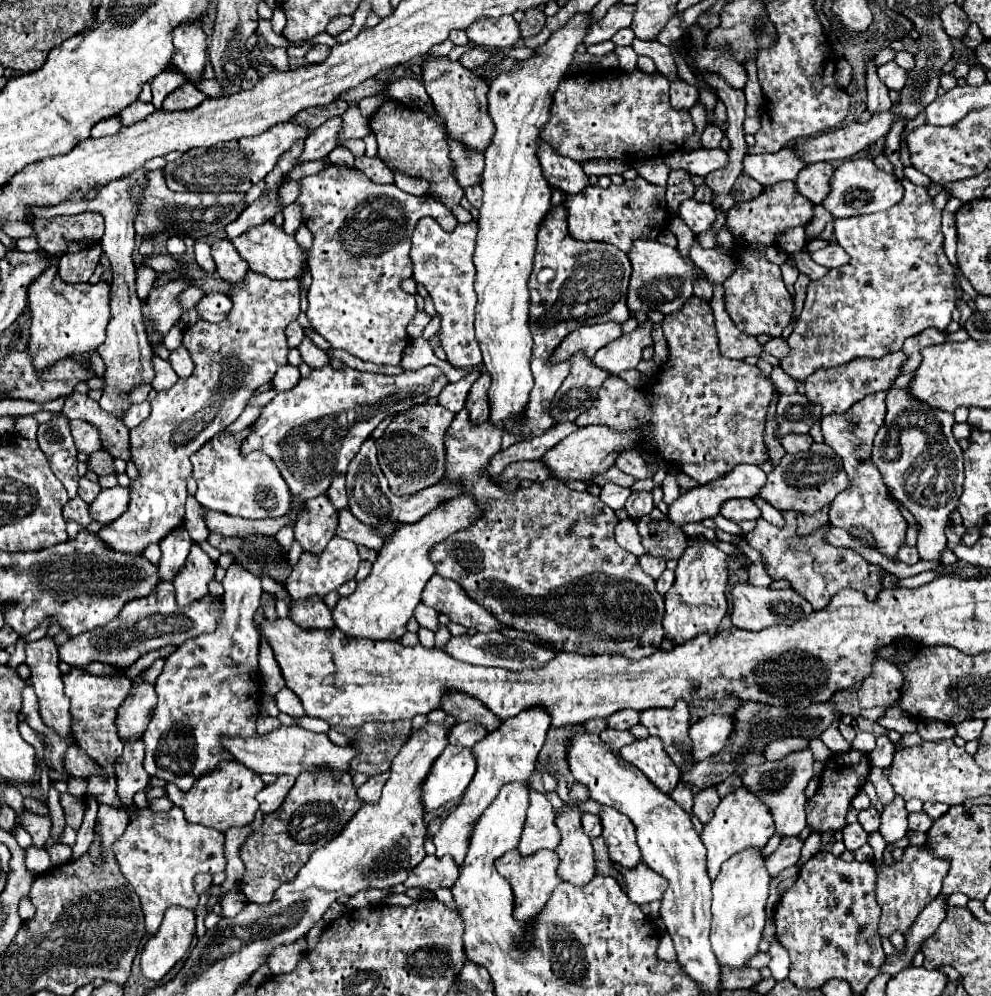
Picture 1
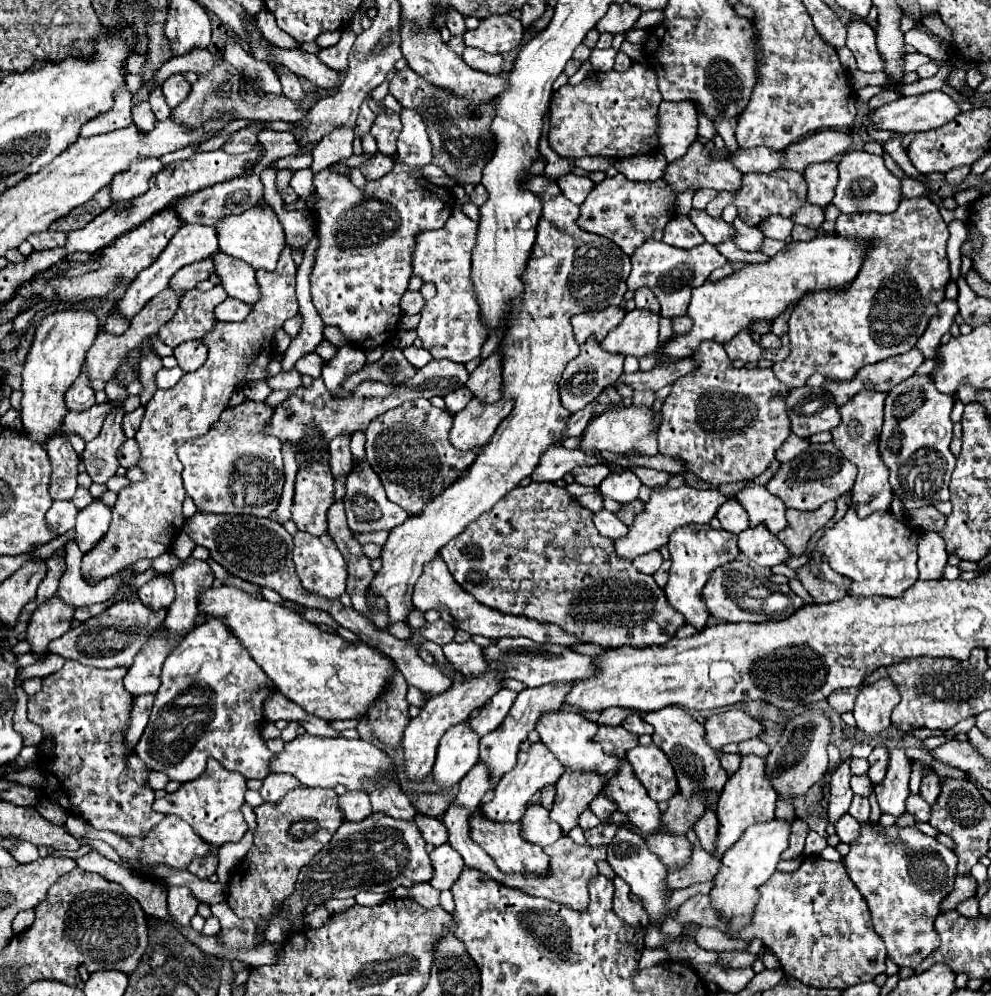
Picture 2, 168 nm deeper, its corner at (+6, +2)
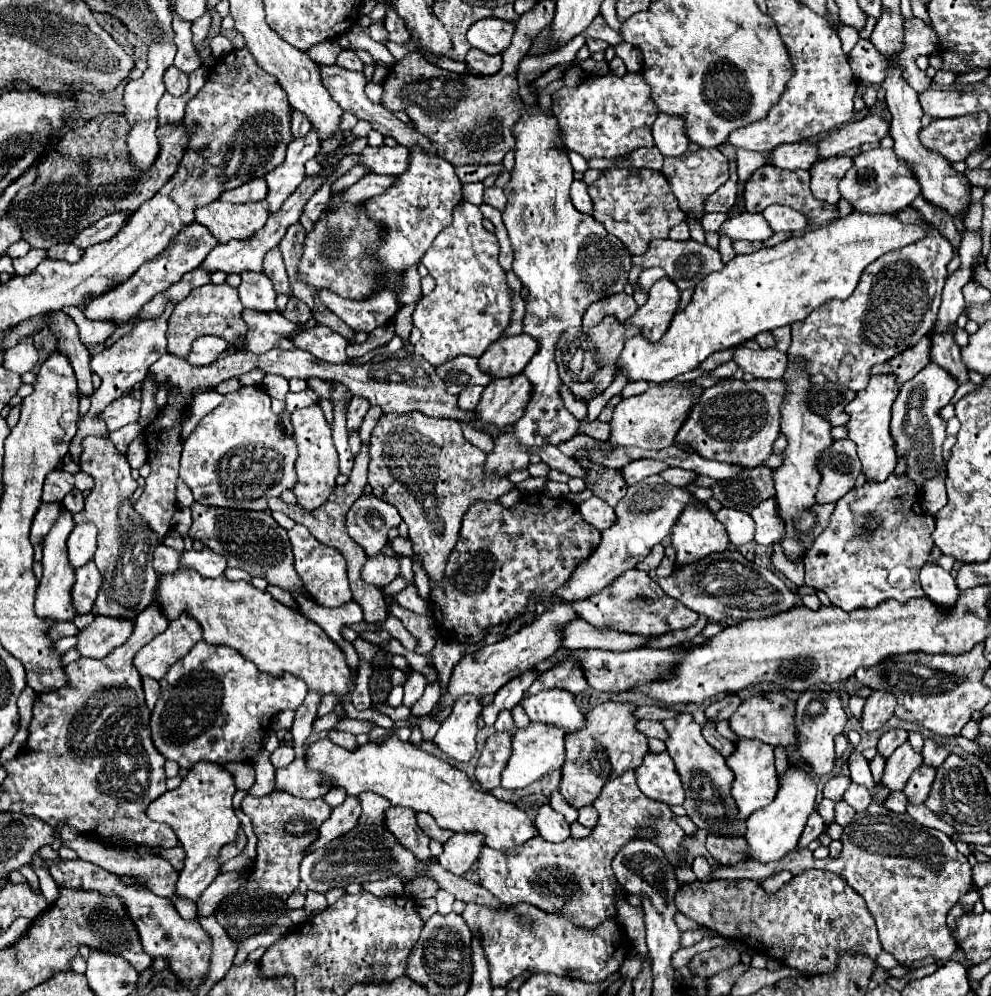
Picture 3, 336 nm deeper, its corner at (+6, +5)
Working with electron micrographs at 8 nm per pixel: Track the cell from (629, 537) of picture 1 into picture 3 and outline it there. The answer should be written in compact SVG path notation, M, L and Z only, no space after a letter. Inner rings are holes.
M593 496L589 500L585 500L581 506L581 516L585 518L585 522L589 522L591 526L595 526L597 530L607 530L609 526L613 526L615 522L615 512L613 508L609 508L605 502L601 502L601 498Z

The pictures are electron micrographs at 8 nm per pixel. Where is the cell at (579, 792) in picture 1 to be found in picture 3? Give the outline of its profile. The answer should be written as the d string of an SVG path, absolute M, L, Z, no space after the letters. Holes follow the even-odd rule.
M605 702L587 712L587 726L565 736L565 764L561 778L561 796L569 806L581 810L583 806L593 804L603 784L621 776L625 770L633 770L643 762L643 756L649 752L647 736L635 730L637 718L633 716L635 704L615 704Z

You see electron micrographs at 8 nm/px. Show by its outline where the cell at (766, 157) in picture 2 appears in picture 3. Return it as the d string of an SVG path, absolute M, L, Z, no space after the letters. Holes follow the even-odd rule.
M797 142L797 144L777 146L775 150L769 152L769 160L773 166L783 168L783 170L797 170L797 168L809 170L811 164L819 160L819 156L817 156L815 146Z

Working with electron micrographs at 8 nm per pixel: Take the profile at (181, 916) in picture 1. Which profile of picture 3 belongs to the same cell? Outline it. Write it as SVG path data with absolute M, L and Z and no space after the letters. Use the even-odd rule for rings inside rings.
M197 762L193 770L183 778L179 788L167 790L163 796L151 802L147 808L147 816L155 822L165 822L177 834L181 846L187 852L185 868L179 872L179 880L175 884L175 896L197 902L201 892L213 882L219 872L217 856L219 848L233 842L237 838L237 830L241 822L231 806L233 794L237 792L233 776L215 762Z

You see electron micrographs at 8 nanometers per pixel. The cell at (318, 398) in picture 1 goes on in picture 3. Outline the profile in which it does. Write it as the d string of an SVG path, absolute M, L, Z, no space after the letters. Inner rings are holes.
M457 356L437 366L437 376L445 382L445 390L449 390L449 394L459 394L465 386L487 386L491 382L491 378L477 368L477 358L471 356Z

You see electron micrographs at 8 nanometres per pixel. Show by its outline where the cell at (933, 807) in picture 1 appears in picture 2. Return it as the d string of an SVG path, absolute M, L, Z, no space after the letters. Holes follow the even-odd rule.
M929 771L925 773L923 781L921 781L921 797L925 797L925 801L929 805L933 805L941 793L941 777L935 773L935 771Z

